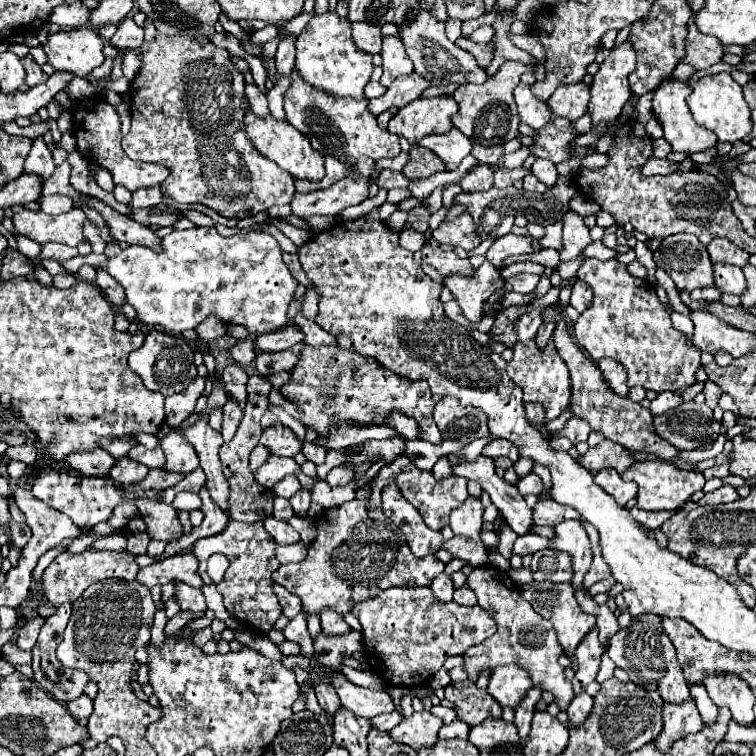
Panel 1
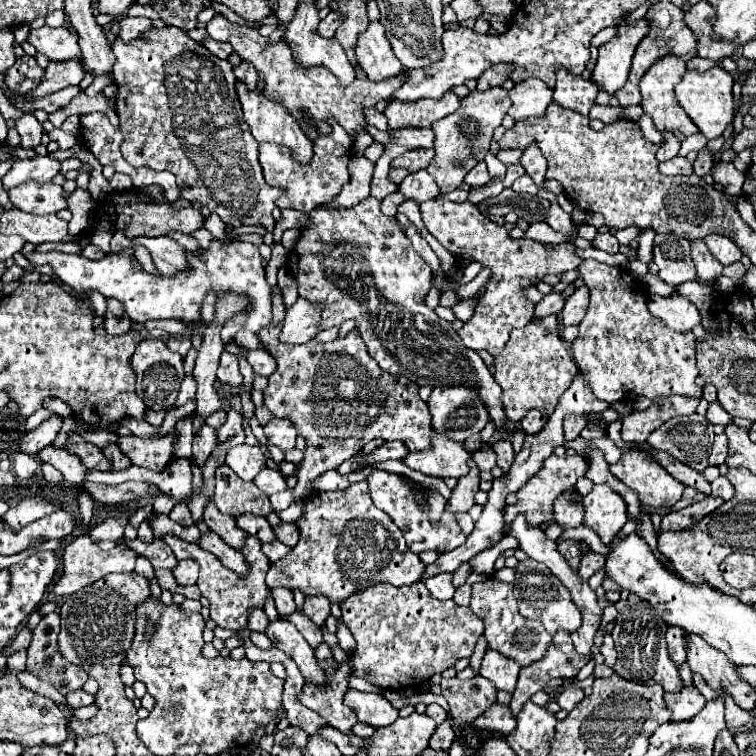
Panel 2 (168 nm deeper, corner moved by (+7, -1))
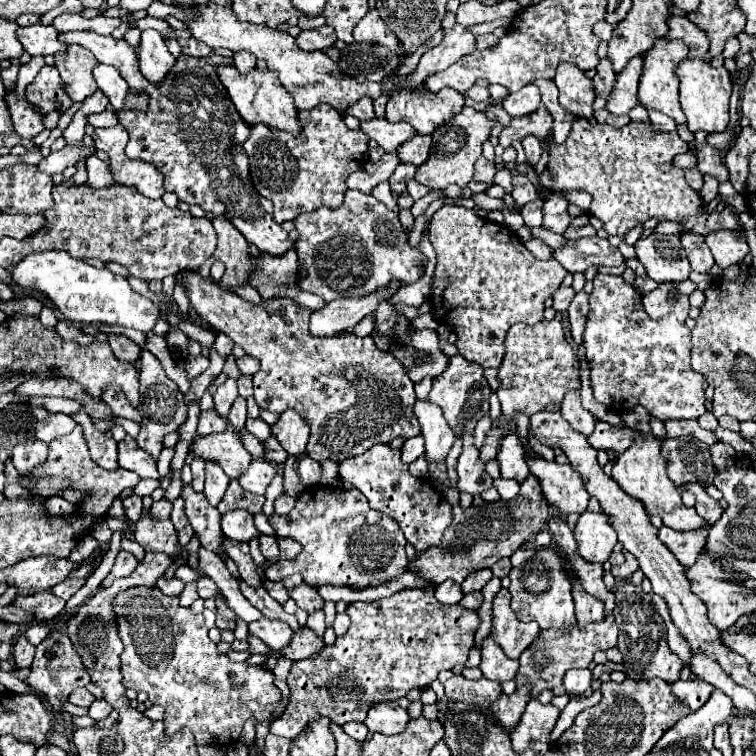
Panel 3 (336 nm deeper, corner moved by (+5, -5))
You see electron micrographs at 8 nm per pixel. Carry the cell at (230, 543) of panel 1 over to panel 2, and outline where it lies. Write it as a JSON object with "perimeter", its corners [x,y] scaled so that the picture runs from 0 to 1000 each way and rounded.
{"perimeter":[[[226,705],[213,710],[231,731],[231,737],[239,742],[239,739],[255,739],[266,747],[266,758],[263,758],[263,769],[261,769],[261,776],[266,779],[266,787],[276,792],[276,808],[279,808],[279,819],[287,824],[287,829],[295,829],[295,832],[324,832],[327,829],[327,816],[329,811],[337,806],[337,803],[348,803],[351,798],[351,790],[353,790],[353,774],[351,774],[351,758],[356,753],[356,739],[351,737],[351,731],[345,729],[345,716],[340,716],[337,710],[329,710],[324,724],[321,724],[321,734],[329,745],[329,761],[327,766],[316,766],[308,755],[303,755],[300,750],[292,747],[290,739],[284,739],[282,731],[266,726],[263,721],[255,721],[255,718],[247,718],[237,710],[229,710]]]}

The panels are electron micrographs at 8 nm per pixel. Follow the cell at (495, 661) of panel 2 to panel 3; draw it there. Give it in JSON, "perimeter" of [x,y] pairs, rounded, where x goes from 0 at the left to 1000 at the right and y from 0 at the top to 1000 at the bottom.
{"perimeter":[[[644,843],[644,845],[639,848],[636,880],[634,880],[634,885],[639,888],[642,898],[668,903],[668,901],[676,901],[676,898],[684,893],[687,874],[673,872],[673,869],[660,858],[660,853],[657,853],[649,843]]]}

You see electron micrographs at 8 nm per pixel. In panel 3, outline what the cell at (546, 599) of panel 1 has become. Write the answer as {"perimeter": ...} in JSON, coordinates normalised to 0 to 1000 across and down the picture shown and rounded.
{"perimeter":[[[713,726],[700,742],[687,750],[679,750],[676,763],[676,806],[684,811],[689,821],[710,821],[716,832],[726,829],[755,829],[763,824],[758,806],[755,771],[745,763],[745,753],[753,753],[747,737],[737,726]]]}

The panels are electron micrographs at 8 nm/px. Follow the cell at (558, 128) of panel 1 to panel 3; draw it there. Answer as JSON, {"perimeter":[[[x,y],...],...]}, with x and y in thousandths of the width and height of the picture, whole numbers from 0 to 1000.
{"perimeter":[[[713,142],[692,157],[679,157],[676,165],[663,173],[660,189],[673,194],[679,187],[692,187],[697,179],[708,179],[716,187],[726,184],[726,213],[716,229],[716,242],[729,253],[763,250],[782,255],[784,269],[779,284],[795,290],[806,311],[827,313],[827,308],[861,287],[869,292],[893,292],[901,298],[901,308],[925,308],[930,313],[956,303],[980,308],[978,287],[967,274],[938,282],[927,258],[906,242],[903,226],[888,218],[893,205],[909,200],[909,189],[898,184],[896,173],[866,176],[858,160],[835,160],[813,171],[806,165],[782,165],[776,157],[763,155],[750,187],[737,192],[731,187],[731,155],[721,142]]]}

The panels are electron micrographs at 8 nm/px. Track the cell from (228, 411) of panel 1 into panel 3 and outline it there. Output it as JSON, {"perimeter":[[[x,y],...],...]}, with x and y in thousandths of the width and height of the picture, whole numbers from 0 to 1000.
{"perimeter":[[[271,544],[263,549],[263,565],[261,565],[263,575],[292,573],[298,567],[300,567],[300,557],[295,552],[290,552],[284,544]]]}

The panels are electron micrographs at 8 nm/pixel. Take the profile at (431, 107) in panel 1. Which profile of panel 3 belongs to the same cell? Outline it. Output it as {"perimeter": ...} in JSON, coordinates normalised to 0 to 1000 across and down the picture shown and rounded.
{"perimeter":[[[565,115],[533,118],[512,136],[512,157],[517,163],[538,160],[554,179],[570,179],[581,165],[594,160],[607,144],[612,144],[615,128],[602,118],[583,118],[581,123],[565,123]]]}

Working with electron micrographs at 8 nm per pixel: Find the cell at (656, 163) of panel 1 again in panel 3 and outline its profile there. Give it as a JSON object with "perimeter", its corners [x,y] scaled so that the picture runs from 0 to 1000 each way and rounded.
{"perimeter":[[[917,221],[917,224],[903,224],[903,226],[906,226],[906,237],[909,237],[911,247],[919,250],[919,253],[925,253],[927,245],[930,245],[930,231],[925,229],[925,224]]]}

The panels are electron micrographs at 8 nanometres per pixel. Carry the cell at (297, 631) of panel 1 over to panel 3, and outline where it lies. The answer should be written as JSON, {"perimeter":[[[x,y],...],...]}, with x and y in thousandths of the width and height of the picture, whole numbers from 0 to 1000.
{"perimeter":[[[351,816],[337,824],[329,824],[329,837],[340,840],[351,853],[356,853],[364,861],[380,858],[388,845],[388,835],[380,824],[351,819]]]}

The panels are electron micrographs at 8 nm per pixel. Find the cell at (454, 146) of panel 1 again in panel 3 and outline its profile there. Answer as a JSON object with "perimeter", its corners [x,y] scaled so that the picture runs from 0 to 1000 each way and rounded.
{"perimeter":[[[496,155],[493,160],[478,163],[478,173],[483,173],[491,184],[496,184],[509,202],[525,200],[528,192],[533,192],[536,187],[541,187],[552,179],[552,173],[544,165],[538,165],[536,160],[515,163],[512,157],[501,157],[501,155]]]}

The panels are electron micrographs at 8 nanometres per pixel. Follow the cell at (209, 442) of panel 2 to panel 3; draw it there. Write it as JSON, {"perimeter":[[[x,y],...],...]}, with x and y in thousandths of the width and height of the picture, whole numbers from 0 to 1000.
{"perimeter":[[[258,604],[258,607],[253,610],[253,623],[255,623],[255,636],[253,636],[253,642],[255,642],[261,649],[266,649],[266,647],[269,647],[269,639],[271,639],[271,610],[269,610],[266,604]]]}

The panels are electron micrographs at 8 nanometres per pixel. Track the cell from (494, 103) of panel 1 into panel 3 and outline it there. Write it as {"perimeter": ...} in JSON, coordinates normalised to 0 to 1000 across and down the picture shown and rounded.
{"perimeter":[[[612,142],[591,165],[575,171],[570,208],[552,224],[549,239],[573,247],[589,250],[594,245],[615,247],[626,237],[628,213],[636,208],[636,192],[647,184],[649,171],[657,160],[647,157],[642,147],[628,147],[626,142]]]}

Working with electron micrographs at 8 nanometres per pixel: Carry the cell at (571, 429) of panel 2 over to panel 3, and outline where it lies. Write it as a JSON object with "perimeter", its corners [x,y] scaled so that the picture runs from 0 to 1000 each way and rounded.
{"perimeter":[[[766,517],[750,520],[750,525],[747,525],[745,533],[742,533],[742,549],[745,549],[745,554],[747,554],[761,570],[766,570],[766,573],[774,575],[774,578],[779,578],[779,575],[784,573],[787,560],[790,560],[790,552],[787,552],[782,544],[776,544],[776,541],[769,538]]]}

